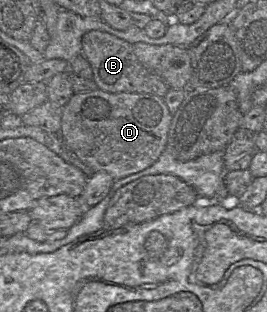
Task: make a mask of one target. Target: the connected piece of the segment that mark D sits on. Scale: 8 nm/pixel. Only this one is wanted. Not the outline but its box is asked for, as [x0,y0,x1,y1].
[59,88,172,181]

